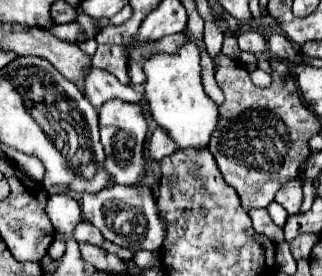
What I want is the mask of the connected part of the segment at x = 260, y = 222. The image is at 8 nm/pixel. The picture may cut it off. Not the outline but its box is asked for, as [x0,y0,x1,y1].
[249,209,283,243]

